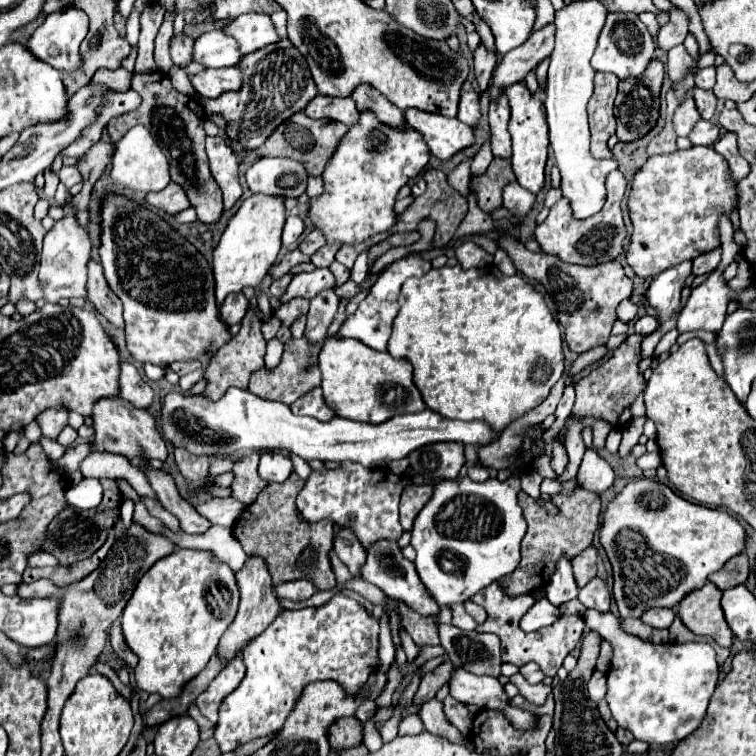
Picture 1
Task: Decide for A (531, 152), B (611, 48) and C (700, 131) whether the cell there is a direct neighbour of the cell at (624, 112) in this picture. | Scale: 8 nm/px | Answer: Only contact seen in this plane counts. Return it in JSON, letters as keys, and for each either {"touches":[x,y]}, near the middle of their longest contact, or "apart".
{"A":"apart","B":{"touches":[641,74]},"C":"apart"}

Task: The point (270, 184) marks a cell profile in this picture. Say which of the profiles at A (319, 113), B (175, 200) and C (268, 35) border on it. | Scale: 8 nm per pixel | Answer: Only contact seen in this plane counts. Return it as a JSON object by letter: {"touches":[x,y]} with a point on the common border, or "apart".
{"A":"apart","B":"apart","C":"apart"}

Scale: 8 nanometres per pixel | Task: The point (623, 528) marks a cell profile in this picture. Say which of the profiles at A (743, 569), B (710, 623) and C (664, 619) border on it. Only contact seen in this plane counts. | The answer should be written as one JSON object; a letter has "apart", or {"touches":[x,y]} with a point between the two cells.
{"A":{"touches":[723,564]},"B":{"touches":[690,592]},"C":{"touches":[654,607]}}

